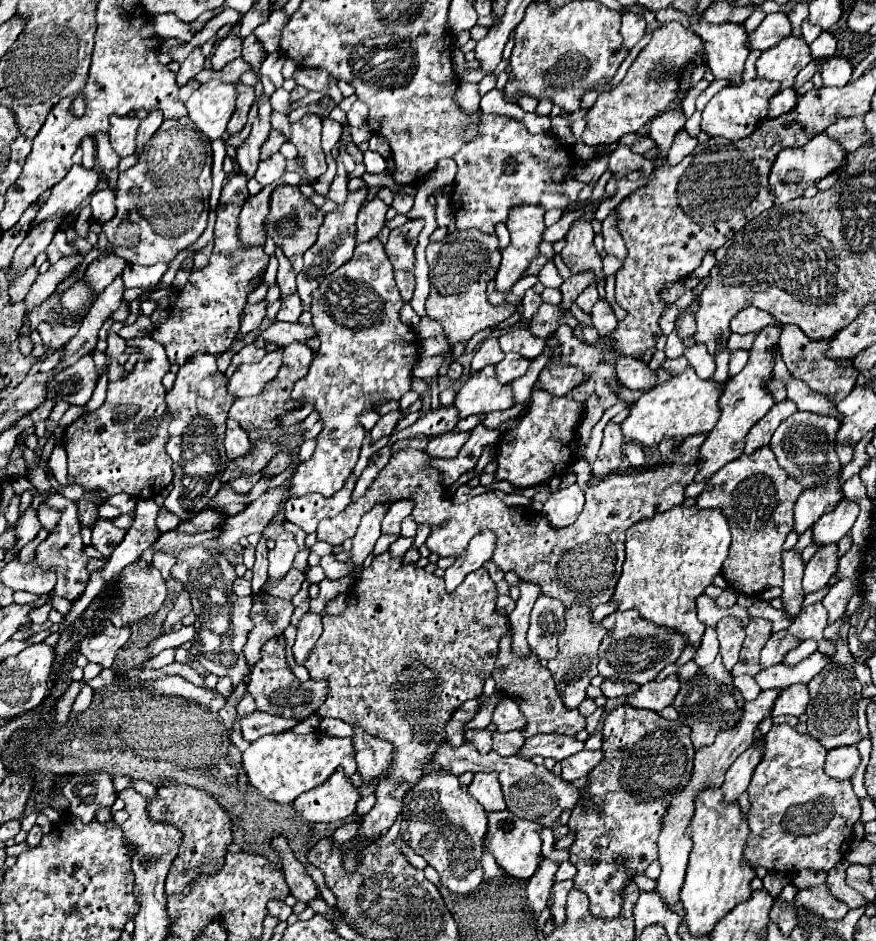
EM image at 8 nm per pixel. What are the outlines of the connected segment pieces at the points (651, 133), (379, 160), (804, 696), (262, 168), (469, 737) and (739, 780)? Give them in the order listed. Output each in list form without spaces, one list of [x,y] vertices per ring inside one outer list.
[[[674,109],[664,111],[660,117],[654,117],[648,123],[648,137],[660,149],[658,167],[662,167],[666,163],[666,155],[668,155],[668,149],[674,141],[674,135],[684,127],[684,123],[686,123],[686,117],[682,115],[682,111],[674,111]]]
[[[374,151],[364,153],[364,165],[366,165],[368,173],[382,173],[386,169],[384,157],[380,153],[374,153]]]
[[[790,685],[780,691],[778,699],[774,701],[772,715],[794,715],[800,717],[806,711],[810,697],[808,697],[808,687],[806,685]]]
[[[274,153],[272,157],[260,161],[254,179],[256,179],[262,187],[264,187],[264,185],[270,185],[270,183],[274,183],[274,181],[278,181],[278,179],[282,177],[284,167],[286,167],[286,159],[282,157],[282,153]]]
[[[476,729],[476,731],[466,731],[464,733],[466,741],[472,743],[480,753],[488,753],[492,749],[492,735],[486,729]]]
[[[756,745],[750,747],[748,751],[744,751],[728,769],[724,785],[722,785],[722,793],[724,793],[724,803],[736,803],[738,797],[748,789],[750,777],[754,767],[760,763],[762,759],[762,747],[764,745]]]

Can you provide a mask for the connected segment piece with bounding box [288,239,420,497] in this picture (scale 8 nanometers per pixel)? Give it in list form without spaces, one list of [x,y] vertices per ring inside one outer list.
[[[378,239],[356,245],[352,259],[346,265],[338,267],[334,273],[330,273],[324,283],[312,293],[310,313],[314,319],[316,335],[320,339],[320,349],[314,355],[308,373],[294,383],[290,399],[298,405],[312,403],[314,411],[320,415],[320,423],[324,425],[324,429],[316,437],[316,449],[312,457],[308,461],[298,461],[294,473],[290,475],[290,495],[316,491],[324,497],[332,497],[332,493],[342,489],[358,461],[358,453],[366,437],[366,429],[360,423],[362,413],[376,409],[386,401],[400,399],[406,391],[410,391],[412,367],[420,355],[420,339],[416,337],[416,331],[412,327],[400,321],[400,307],[402,299],[394,285],[392,265],[386,257],[384,245]]]

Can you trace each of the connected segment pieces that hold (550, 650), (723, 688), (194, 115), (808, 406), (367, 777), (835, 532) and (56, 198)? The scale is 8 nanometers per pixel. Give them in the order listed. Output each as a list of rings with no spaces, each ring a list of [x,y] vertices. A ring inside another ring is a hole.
[[[540,595],[530,617],[528,645],[540,659],[558,655],[558,637],[564,633],[562,617],[566,607],[552,597]]]
[[[720,655],[706,667],[700,667],[700,671],[680,685],[680,691],[674,699],[674,709],[680,713],[680,721],[692,729],[692,743],[696,749],[702,749],[706,745],[714,743],[714,737],[722,729],[732,729],[742,713],[744,713],[744,697],[734,687],[730,673],[724,669]]]
[[[212,79],[200,85],[196,93],[192,93],[192,97],[186,101],[188,117],[210,141],[214,141],[226,131],[226,123],[234,113],[234,101],[234,83],[220,83]]]
[[[776,345],[772,349],[774,357],[774,369],[772,369],[772,377],[782,381],[786,385],[788,391],[788,399],[792,399],[798,405],[798,411],[814,411],[814,413],[822,413],[822,415],[834,415],[836,419],[840,419],[840,415],[836,413],[836,405],[832,401],[828,401],[826,397],[822,397],[820,393],[814,393],[804,381],[796,379],[784,365],[782,361],[782,353],[780,347]]]
[[[354,729],[354,745],[356,745],[356,763],[358,773],[362,775],[362,783],[380,783],[382,777],[390,775],[390,767],[394,761],[394,745],[386,739],[372,737],[362,729]]]
[[[842,499],[832,513],[820,517],[812,527],[812,541],[820,547],[838,543],[854,525],[858,517],[858,505],[850,499]]]
[[[72,165],[68,175],[52,187],[52,195],[40,207],[32,227],[58,211],[72,213],[74,209],[78,209],[82,205],[82,201],[96,191],[98,181],[100,181],[98,169],[84,169],[82,165]]]

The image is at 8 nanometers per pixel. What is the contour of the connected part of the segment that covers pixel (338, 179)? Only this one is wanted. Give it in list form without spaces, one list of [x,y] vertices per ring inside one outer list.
[[[338,157],[336,159],[337,173],[332,181],[332,187],[330,187],[330,193],[328,193],[328,199],[336,201],[336,203],[344,203],[346,201],[346,195],[348,195],[348,171],[344,169],[344,164]]]

